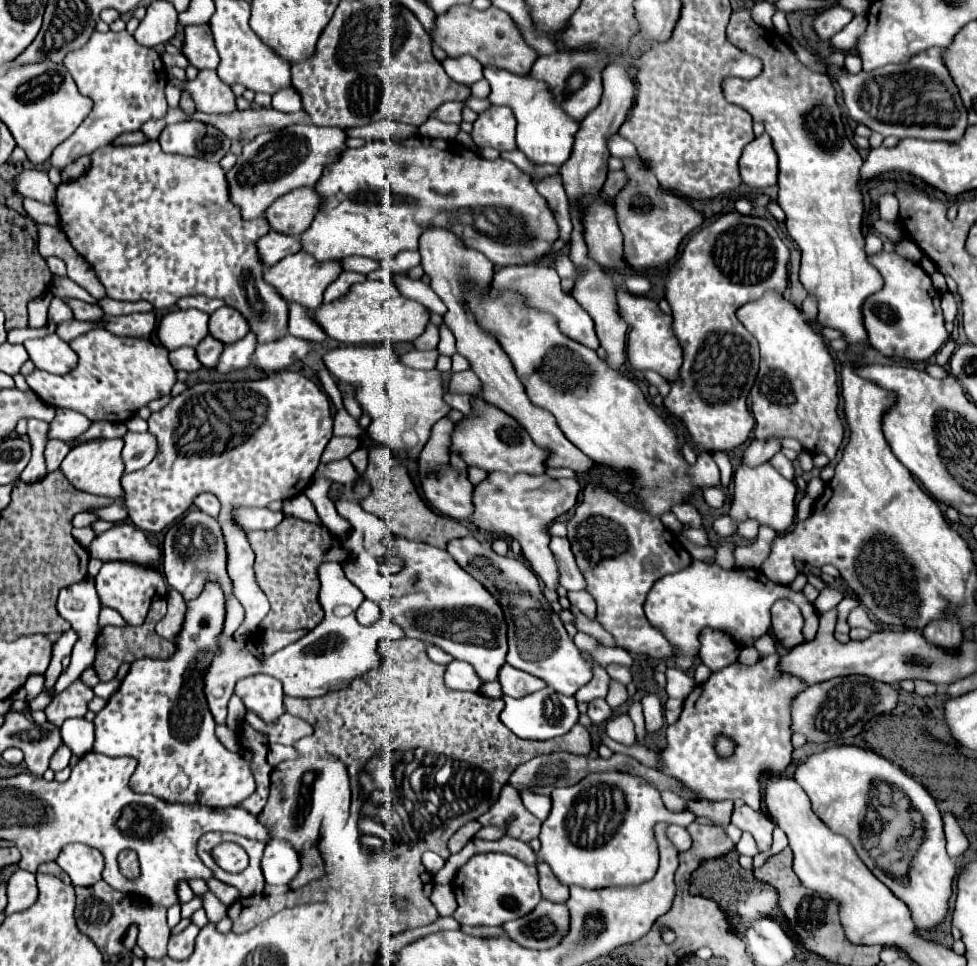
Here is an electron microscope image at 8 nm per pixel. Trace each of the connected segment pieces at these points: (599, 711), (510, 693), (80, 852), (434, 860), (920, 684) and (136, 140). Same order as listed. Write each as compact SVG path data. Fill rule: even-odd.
M595 699L595 701L589 703L587 715L591 717L591 721L593 721L595 725L605 725L607 719L613 715L613 711L611 711L611 707L607 705L605 699Z
M507 663L499 671L499 683L507 697L525 697L529 693L535 693L535 691L547 687L545 681L541 681L525 671L519 671Z
M81 843L67 845L57 857L59 867L71 877L73 885L89 887L101 881L101 873L105 869L103 855L97 855L97 849L91 849Z
M427 851L427 853L423 853L423 865L425 865L425 869L427 869L431 875L435 875L435 873L445 865L445 861L443 861L437 853Z
M915 680L915 693L918 695L925 697L930 696L938 692L937 686L933 683L929 683L925 680Z
M133 131L133 133L125 133L119 139L115 139L113 145L139 145L139 143L145 143L145 141L147 141L147 137L143 133Z

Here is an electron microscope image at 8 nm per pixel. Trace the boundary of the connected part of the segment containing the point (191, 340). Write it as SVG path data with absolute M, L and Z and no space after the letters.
M199 309L173 311L159 321L157 339L169 351L177 347L197 347L205 335L209 335L209 315Z

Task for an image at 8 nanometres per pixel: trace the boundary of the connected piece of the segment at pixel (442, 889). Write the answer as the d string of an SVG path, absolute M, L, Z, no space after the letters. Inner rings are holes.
M435 885L433 887L433 893L431 893L431 901L433 905L437 907L437 911L441 915L453 915L455 909L457 909L457 903L455 903L455 895L451 891L451 885Z

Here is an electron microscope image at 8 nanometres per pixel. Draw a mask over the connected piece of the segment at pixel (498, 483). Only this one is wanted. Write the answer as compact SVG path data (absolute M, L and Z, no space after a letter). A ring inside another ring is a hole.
M491 471L479 485L473 487L473 513L469 523L481 531L503 533L521 543L523 555L531 563L537 577L545 587L555 589L559 585L557 565L549 551L549 525L577 503L579 483L575 479L551 479L549 475L527 475L527 473L499 473Z

